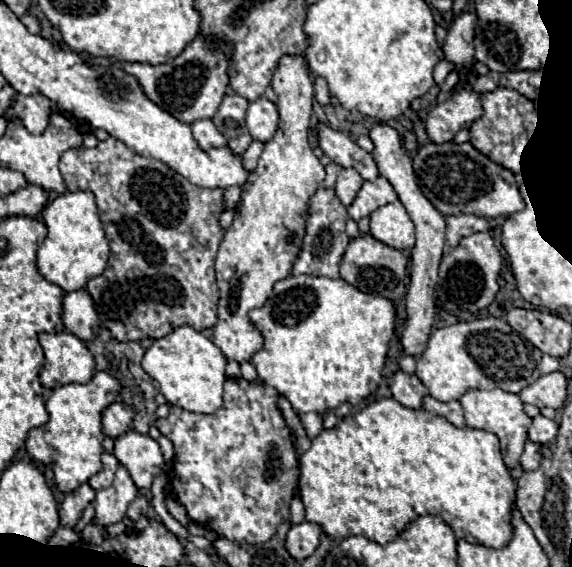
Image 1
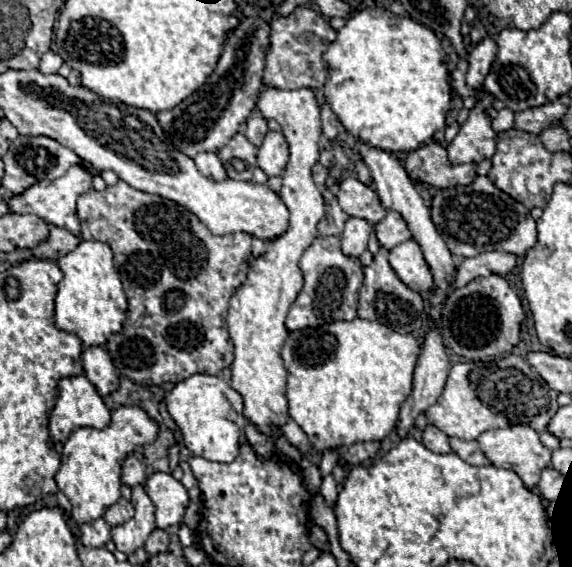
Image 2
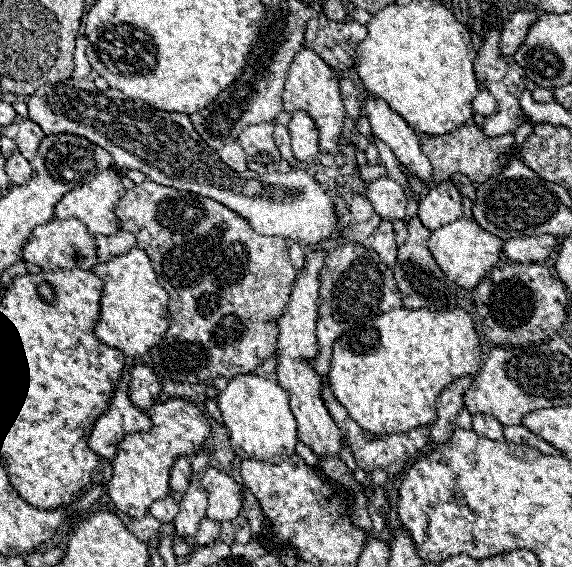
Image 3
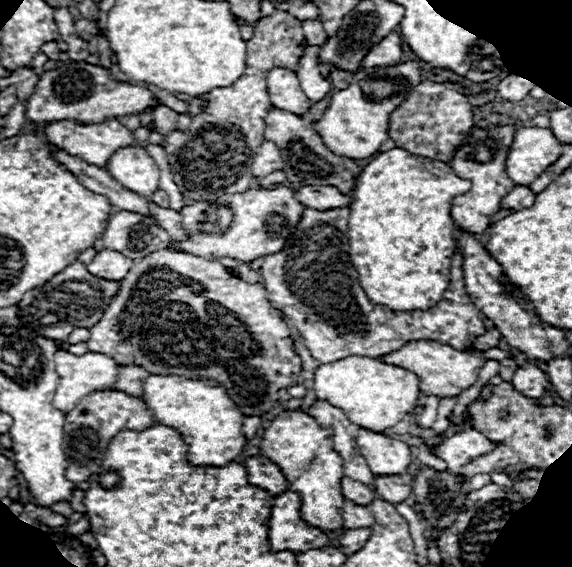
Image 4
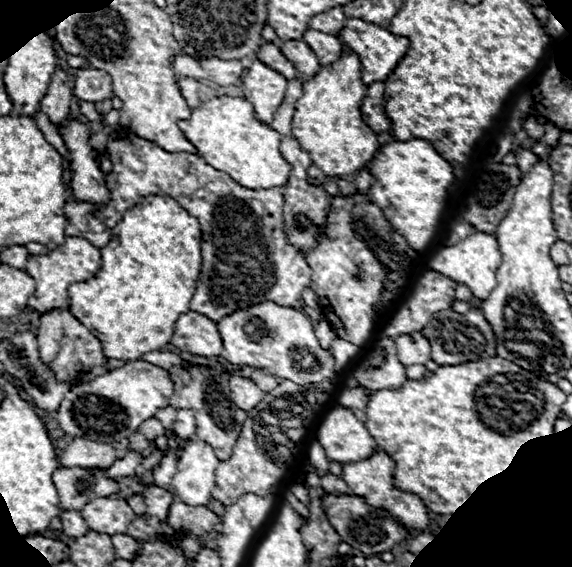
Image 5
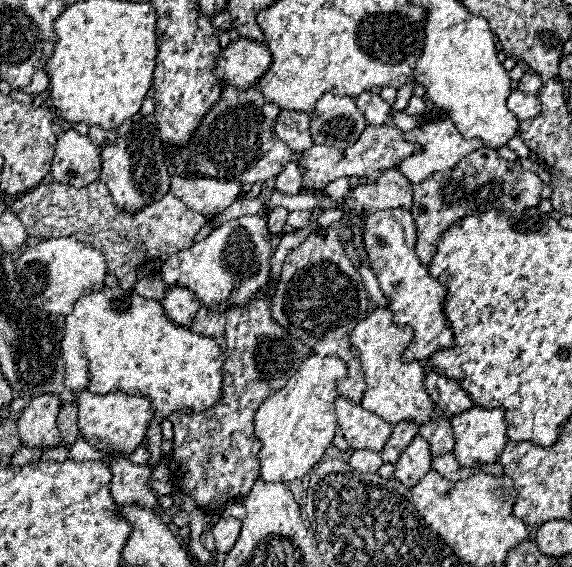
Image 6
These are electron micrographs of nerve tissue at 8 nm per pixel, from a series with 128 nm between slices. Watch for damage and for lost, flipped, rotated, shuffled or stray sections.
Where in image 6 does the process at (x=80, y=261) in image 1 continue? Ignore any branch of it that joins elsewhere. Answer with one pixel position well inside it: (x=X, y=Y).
(x=414, y=299)

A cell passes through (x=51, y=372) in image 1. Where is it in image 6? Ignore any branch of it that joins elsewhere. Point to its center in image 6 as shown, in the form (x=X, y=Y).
(x=480, y=434)

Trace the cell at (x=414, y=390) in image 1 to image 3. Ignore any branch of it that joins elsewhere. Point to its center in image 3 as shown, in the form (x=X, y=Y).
(x=486, y=425)

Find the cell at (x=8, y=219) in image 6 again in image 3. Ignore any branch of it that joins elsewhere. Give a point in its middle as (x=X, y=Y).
(x=537, y=250)

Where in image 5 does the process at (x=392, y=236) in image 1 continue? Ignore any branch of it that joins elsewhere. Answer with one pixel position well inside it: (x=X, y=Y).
(x=108, y=407)

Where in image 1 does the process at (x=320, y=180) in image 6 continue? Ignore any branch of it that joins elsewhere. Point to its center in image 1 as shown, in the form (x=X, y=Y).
(x=160, y=226)

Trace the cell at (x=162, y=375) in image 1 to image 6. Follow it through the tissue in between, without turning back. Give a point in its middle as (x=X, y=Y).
(x=295, y=426)

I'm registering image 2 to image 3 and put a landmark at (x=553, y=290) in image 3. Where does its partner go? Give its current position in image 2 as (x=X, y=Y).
(x=517, y=310)

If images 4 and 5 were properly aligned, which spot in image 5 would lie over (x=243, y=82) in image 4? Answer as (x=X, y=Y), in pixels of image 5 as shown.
(x=240, y=483)

